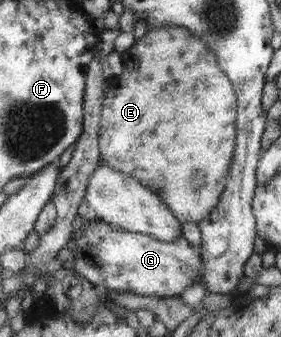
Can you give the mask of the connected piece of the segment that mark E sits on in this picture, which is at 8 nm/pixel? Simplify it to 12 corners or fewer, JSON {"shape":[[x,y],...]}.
{"shape":[[153,26],[104,93],[102,163],[210,218],[238,98],[186,27]]}

